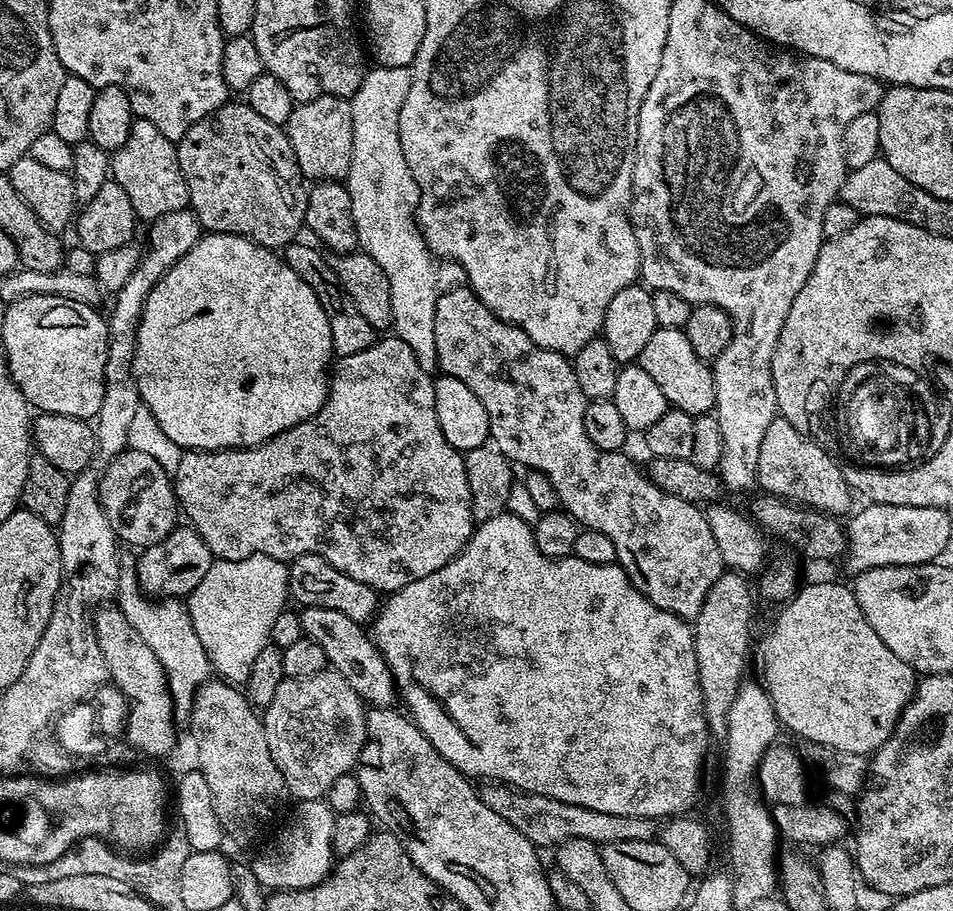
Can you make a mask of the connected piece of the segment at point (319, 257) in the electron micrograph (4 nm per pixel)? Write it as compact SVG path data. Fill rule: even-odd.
M293 242L283 249L282 259L286 266L290 266L290 270L294 270L294 274L298 274L298 278L302 278L302 282L306 282L306 286L310 286L310 290L314 290L318 302L322 302L322 310L326 310L326 322L330 322L333 353L341 357L366 350L371 344L376 343L377 329L372 328L370 322L366 322L366 318L362 318L358 306L354 306L352 299L344 292L344 287L336 281L329 257L315 243L300 243Z

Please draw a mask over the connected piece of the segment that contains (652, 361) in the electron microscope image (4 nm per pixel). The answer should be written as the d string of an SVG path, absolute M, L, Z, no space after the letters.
M657 328L654 334L650 334L650 342L646 342L638 363L650 378L654 378L654 383L662 389L662 394L666 394L671 407L689 412L693 418L715 409L716 391L711 367L694 354L690 338L686 338L682 328Z

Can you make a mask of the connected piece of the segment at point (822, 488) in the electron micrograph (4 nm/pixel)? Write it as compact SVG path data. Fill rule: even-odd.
M783 418L772 420L770 426L766 426L766 438L762 438L762 450L758 454L756 478L759 487L767 495L781 496L806 508L841 514L854 501L854 493L844 481L844 468L836 465L835 458L810 437L790 426L790 422Z

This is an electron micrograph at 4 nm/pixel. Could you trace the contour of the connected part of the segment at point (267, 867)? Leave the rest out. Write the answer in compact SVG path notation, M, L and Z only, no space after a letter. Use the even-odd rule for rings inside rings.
M323 799L302 800L295 805L296 817L277 834L272 840L272 845L257 858L251 861L250 867L254 878L265 890L287 890L289 888L313 888L327 878L334 867L330 830L334 830L334 813Z

